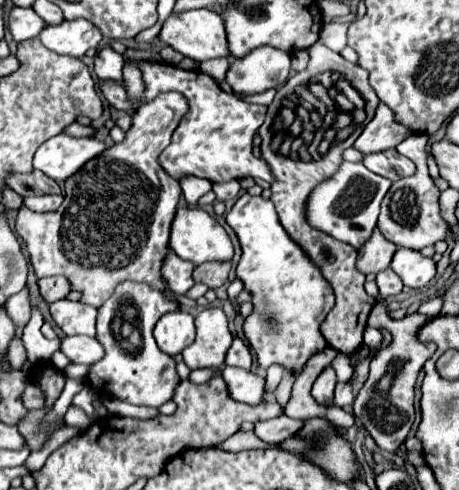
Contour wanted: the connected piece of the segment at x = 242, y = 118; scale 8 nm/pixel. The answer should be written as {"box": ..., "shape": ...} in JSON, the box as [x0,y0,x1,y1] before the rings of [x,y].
{"box":[137,61,273,183],"shape":[[[137,61],[143,71],[145,99],[149,101],[159,93],[177,91],[189,99],[189,113],[181,119],[177,131],[173,133],[171,145],[161,153],[161,167],[171,173],[171,177],[181,179],[185,175],[205,177],[211,183],[223,183],[243,177],[261,177],[273,181],[269,163],[263,157],[253,155],[253,135],[257,127],[265,121],[267,107],[253,105],[239,99],[233,93],[225,93],[215,79],[201,71],[185,71],[165,63]]]}

